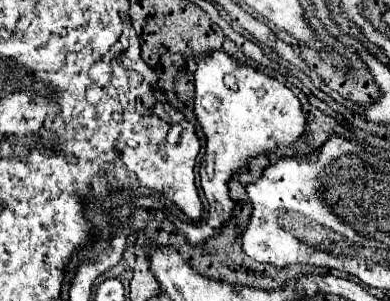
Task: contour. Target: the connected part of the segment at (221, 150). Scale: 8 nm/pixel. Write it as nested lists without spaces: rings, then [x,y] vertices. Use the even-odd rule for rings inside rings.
[[[221,49],[197,57],[193,113],[207,141],[205,157],[199,167],[201,187],[209,201],[209,217],[201,225],[201,239],[207,239],[221,229],[219,219],[229,219],[233,211],[227,189],[229,175],[233,175],[245,159],[297,141],[305,131],[305,115],[291,89],[251,65],[239,65]]]

